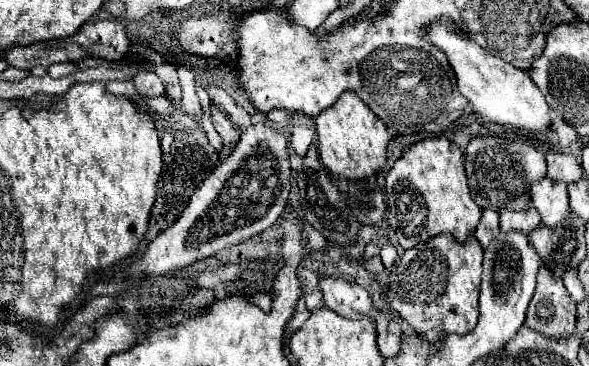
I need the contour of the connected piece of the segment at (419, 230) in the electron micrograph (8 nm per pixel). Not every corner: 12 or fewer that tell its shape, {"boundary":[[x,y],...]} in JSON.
{"boundary":[[425,138],[395,162],[395,234],[473,236],[463,154]]}

